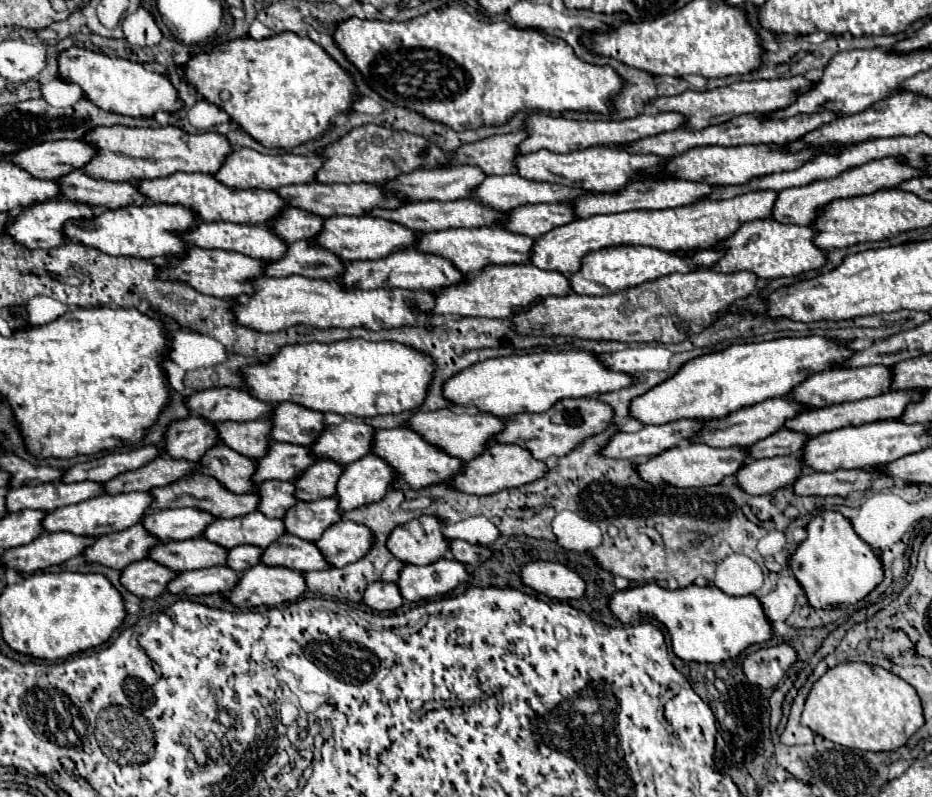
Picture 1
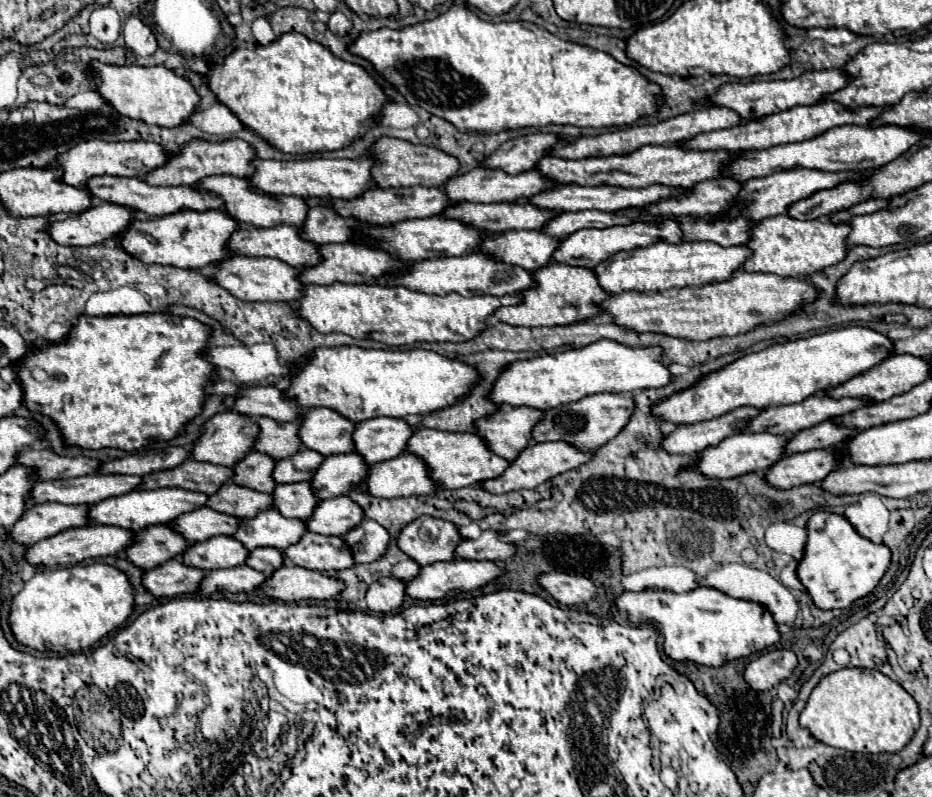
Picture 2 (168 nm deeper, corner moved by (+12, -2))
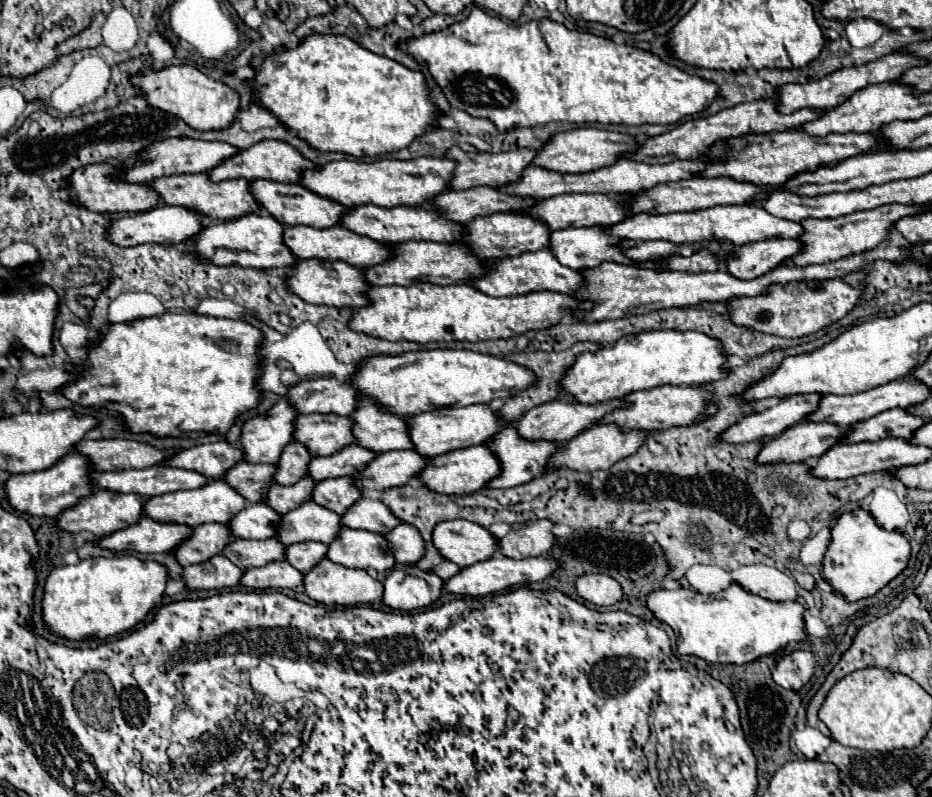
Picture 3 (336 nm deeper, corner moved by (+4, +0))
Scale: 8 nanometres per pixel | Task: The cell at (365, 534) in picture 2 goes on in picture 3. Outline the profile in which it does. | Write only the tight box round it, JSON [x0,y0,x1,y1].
[386,524,426,564]

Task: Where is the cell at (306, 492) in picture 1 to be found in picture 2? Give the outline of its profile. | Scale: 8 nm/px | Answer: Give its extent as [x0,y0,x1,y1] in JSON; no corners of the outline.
[310,454,368,500]

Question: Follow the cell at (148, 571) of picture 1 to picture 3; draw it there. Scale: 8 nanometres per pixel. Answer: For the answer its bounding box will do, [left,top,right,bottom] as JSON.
[184,554,244,590]

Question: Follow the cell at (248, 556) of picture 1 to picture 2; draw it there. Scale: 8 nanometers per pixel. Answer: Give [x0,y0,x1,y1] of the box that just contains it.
[248,548,284,574]

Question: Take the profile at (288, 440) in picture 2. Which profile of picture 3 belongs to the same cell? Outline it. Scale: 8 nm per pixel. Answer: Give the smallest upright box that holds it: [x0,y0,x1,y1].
[294,414,356,456]

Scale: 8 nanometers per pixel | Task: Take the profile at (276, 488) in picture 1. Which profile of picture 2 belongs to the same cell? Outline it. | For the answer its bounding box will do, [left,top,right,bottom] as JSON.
[272,482,318,518]

